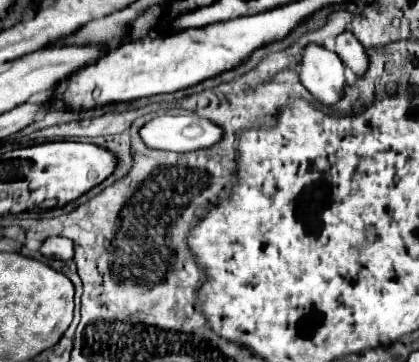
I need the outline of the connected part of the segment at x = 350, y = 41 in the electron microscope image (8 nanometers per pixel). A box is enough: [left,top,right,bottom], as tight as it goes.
[334,31,368,75]

